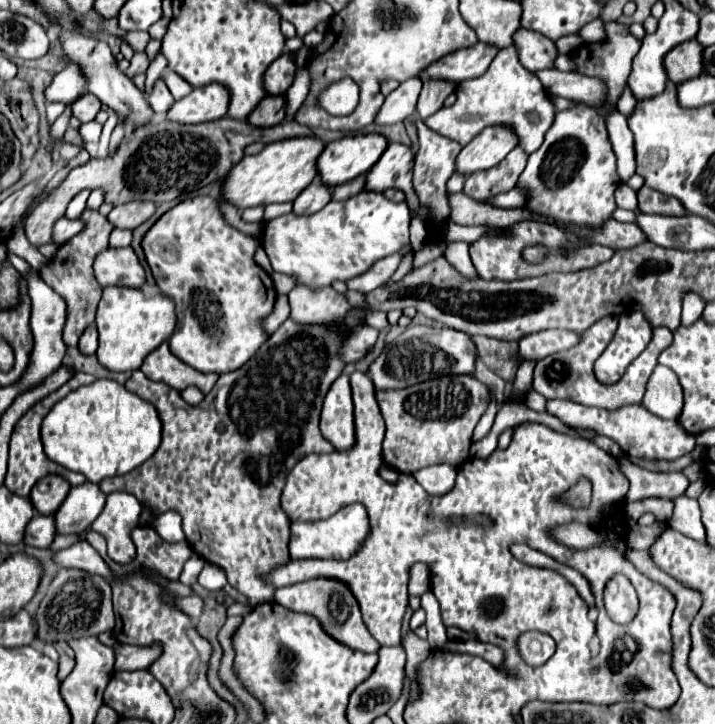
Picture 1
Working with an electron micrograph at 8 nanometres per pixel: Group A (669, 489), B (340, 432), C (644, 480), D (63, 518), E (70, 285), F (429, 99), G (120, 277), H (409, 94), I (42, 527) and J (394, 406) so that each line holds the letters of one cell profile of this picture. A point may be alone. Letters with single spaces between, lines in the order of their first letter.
A C
B
D
E
F
G
H
I
J

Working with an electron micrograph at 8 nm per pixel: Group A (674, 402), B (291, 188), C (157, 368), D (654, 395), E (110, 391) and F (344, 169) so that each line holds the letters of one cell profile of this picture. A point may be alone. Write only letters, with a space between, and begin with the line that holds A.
A D
B
C
E
F

